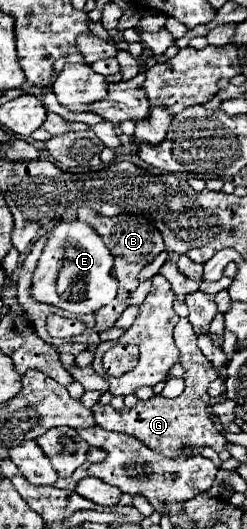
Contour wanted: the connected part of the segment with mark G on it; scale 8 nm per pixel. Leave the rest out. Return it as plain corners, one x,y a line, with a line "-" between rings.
180,318
180,322
176,324
174,340
176,340
176,346
180,350
180,364
186,370
184,392
178,398
172,398
172,400
164,398
164,396
154,396
150,400
138,402
134,408
128,408
128,410
126,408
114,410
110,404
108,406
94,404
92,412
94,412
96,424
104,430
114,430
114,432
134,436
140,442
144,442
146,446
150,446
152,450
158,450
160,454
164,454
168,458
180,456
184,448
198,450
198,448
210,446
212,450
220,452
226,446
226,438
216,430
214,422
210,420
210,416
206,412
208,400
210,400
206,390
208,390
208,384
218,378
218,372
206,360
206,356
200,352
198,344
196,344
196,334
194,334
188,318

